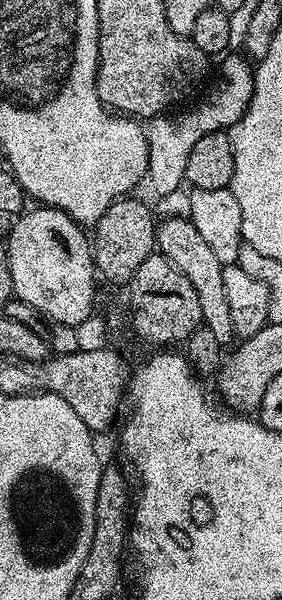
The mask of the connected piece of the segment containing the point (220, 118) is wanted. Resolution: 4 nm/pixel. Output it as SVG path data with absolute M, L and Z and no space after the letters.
M240 54L225 55L220 62L220 77L217 78L212 93L197 108L192 108L189 112L173 111L171 114L150 116L143 125L148 147L146 184L149 184L160 196L174 195L179 190L180 184L185 183L186 162L190 158L190 150L194 150L195 144L201 138L206 138L206 134L233 128L250 106L253 65Z

